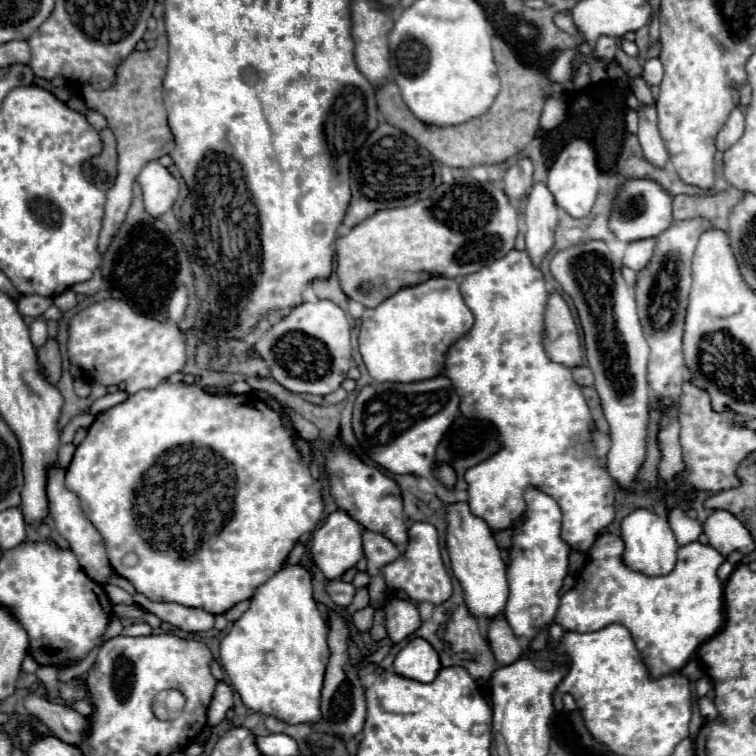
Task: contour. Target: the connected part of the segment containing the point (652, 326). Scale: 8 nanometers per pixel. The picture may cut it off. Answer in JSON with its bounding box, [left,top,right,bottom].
[636,219,712,405]

